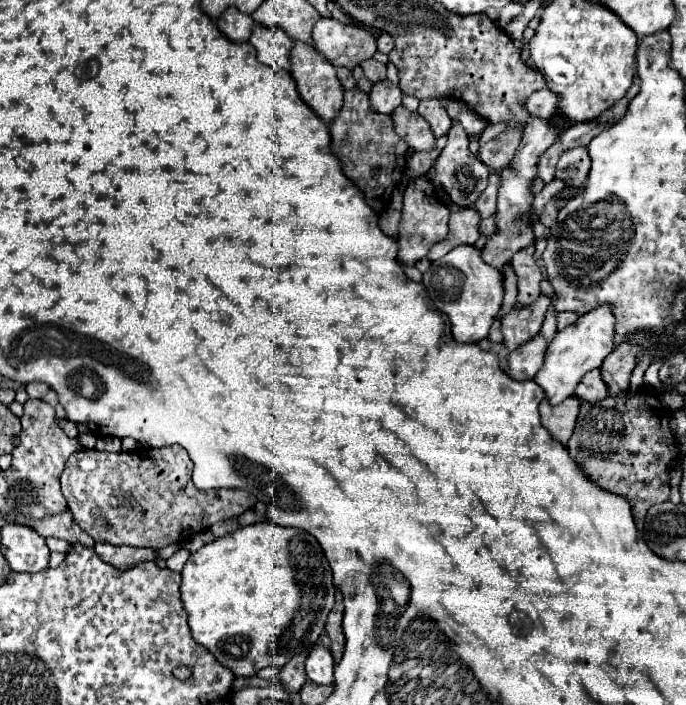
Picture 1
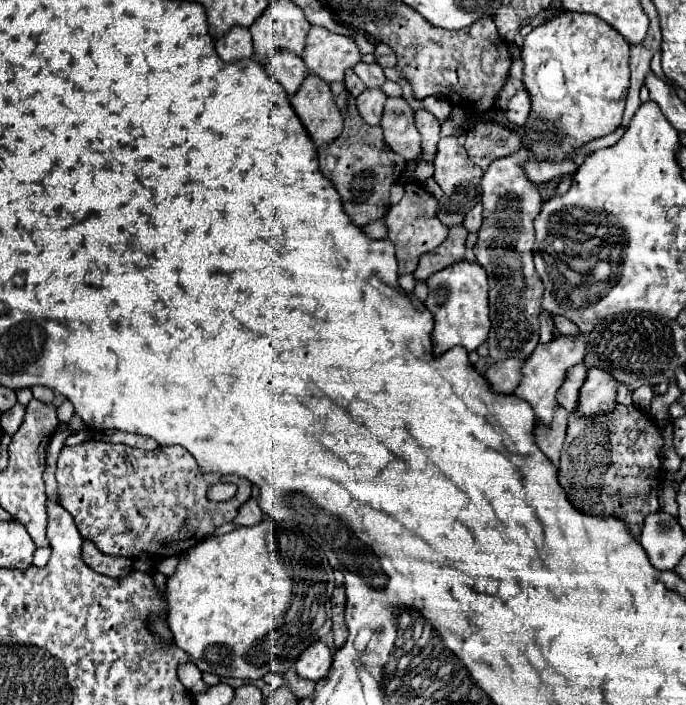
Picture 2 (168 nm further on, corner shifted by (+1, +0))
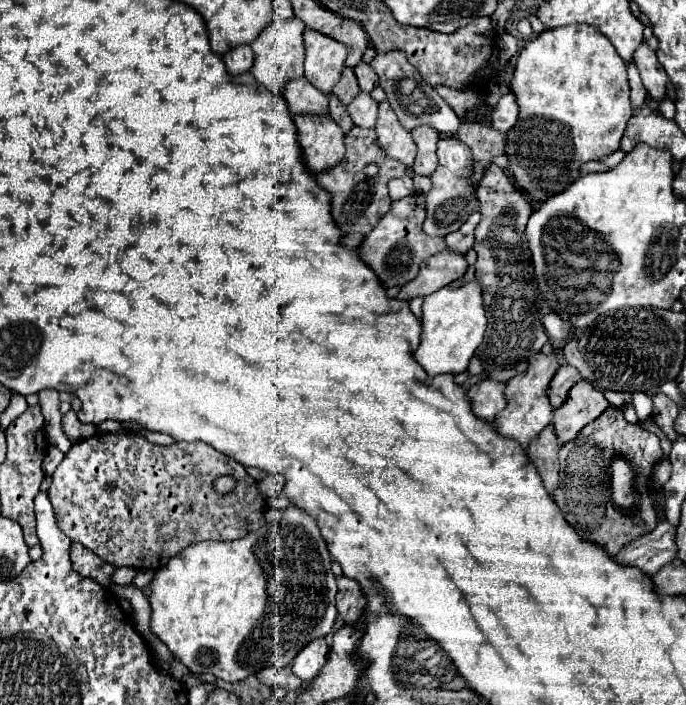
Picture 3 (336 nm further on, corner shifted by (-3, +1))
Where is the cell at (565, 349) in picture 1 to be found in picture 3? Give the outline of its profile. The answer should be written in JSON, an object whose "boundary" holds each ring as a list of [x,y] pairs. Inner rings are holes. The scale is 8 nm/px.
{"boundary":[[[537,352],[529,358],[529,368],[523,374],[517,374],[517,378],[511,378],[507,382],[507,388],[505,388],[507,408],[501,414],[497,414],[497,418],[495,418],[495,426],[497,426],[499,434],[505,434],[507,438],[515,438],[517,442],[521,442],[523,448],[527,448],[529,442],[533,438],[537,438],[537,434],[541,434],[541,430],[545,426],[551,424],[553,406],[549,404],[547,390],[549,390],[551,378],[557,372],[557,368],[559,368],[559,360],[557,360],[555,352],[551,352],[551,354]]]}

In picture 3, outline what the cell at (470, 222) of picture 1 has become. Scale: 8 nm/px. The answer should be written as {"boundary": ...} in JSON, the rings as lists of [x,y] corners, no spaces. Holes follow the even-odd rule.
{"boundary":[[[443,250],[435,254],[433,258],[425,260],[421,266],[417,278],[403,286],[399,298],[411,300],[415,296],[429,296],[443,288],[447,282],[453,282],[457,278],[463,278],[467,272],[467,260],[459,252]]]}

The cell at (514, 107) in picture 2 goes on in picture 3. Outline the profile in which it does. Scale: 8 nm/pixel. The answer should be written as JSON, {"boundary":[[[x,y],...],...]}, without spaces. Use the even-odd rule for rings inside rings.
{"boundary":[[[509,92],[505,94],[499,104],[493,110],[493,128],[507,132],[511,130],[519,120],[519,106],[517,106],[517,98]]]}

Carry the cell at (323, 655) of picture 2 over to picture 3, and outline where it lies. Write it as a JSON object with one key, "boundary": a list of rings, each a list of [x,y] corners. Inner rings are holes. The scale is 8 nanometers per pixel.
{"boundary":[[[317,638],[317,642],[309,642],[309,646],[305,646],[305,650],[301,650],[301,654],[297,654],[297,658],[293,660],[293,674],[305,682],[311,682],[325,666],[327,654],[329,654],[329,646],[325,638]]]}

